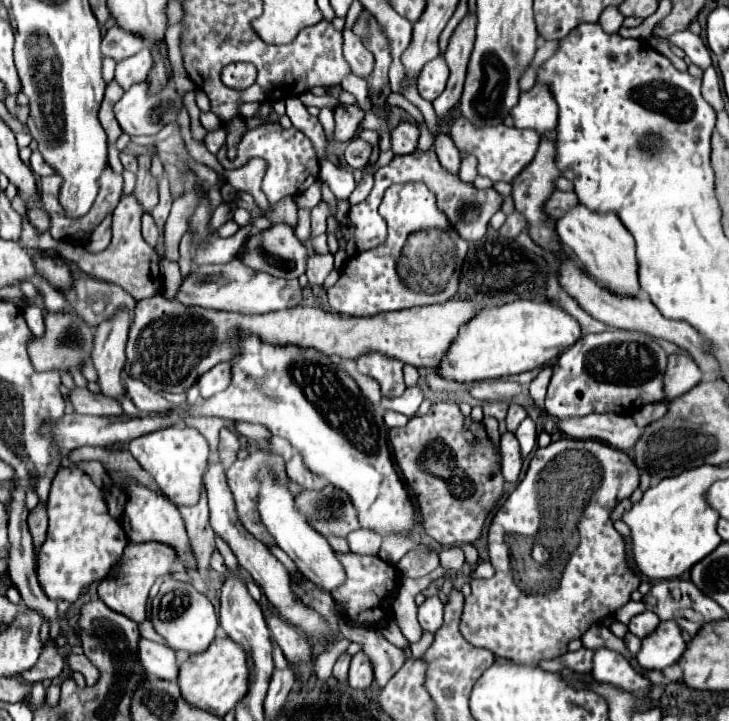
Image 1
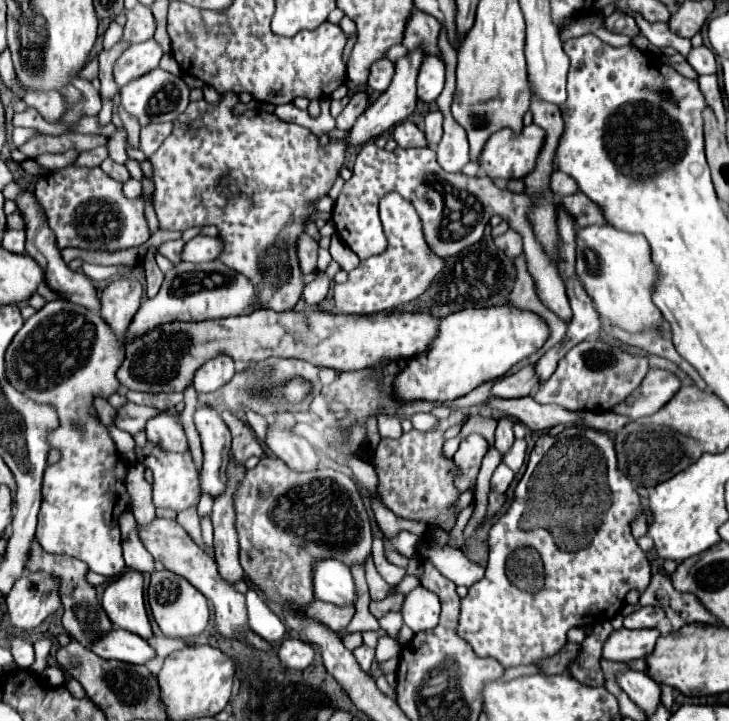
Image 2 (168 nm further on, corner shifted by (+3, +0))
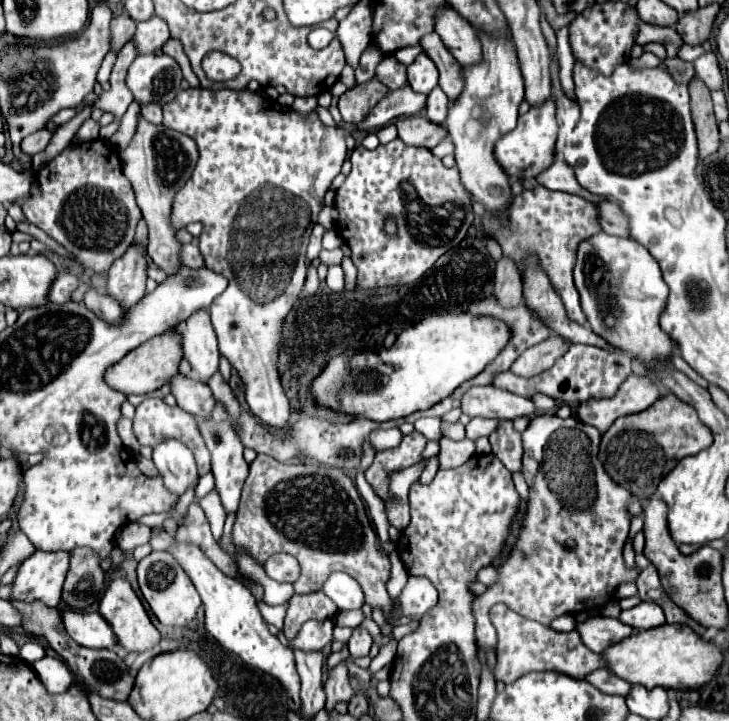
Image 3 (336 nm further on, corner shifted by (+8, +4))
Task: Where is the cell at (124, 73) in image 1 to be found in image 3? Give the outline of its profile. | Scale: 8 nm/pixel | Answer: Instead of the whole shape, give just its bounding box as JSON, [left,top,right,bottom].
[135,17,169,55]

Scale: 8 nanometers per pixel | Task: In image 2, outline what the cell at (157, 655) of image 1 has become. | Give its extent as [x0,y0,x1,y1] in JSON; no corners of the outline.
[92,629,156,665]

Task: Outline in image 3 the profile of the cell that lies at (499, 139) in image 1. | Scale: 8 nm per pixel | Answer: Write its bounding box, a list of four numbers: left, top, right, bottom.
[495,93,559,179]

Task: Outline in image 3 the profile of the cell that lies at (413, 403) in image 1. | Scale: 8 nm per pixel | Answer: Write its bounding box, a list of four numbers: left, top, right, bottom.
[415,417,443,441]

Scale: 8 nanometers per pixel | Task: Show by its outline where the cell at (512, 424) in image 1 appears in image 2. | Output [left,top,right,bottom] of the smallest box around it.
[496,417,514,453]

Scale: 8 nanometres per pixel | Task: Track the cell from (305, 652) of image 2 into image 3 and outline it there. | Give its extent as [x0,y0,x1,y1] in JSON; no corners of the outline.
[289,619,335,651]

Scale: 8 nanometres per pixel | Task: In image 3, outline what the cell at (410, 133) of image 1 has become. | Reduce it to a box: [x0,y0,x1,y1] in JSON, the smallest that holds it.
[395,115,447,149]

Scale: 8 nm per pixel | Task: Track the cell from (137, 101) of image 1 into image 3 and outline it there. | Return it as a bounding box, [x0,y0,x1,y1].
[127,53,181,105]

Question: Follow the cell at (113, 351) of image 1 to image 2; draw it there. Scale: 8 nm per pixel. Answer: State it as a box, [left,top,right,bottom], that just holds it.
[100,279,142,337]

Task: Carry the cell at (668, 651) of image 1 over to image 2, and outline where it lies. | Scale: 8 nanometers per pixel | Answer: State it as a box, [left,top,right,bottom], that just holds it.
[602,629,660,661]

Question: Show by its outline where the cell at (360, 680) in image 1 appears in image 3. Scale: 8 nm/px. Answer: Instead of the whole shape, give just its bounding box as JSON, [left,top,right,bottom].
[349,627,371,657]

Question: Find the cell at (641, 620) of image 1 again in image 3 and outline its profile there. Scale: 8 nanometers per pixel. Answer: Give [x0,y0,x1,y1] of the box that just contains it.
[619,601,665,631]

